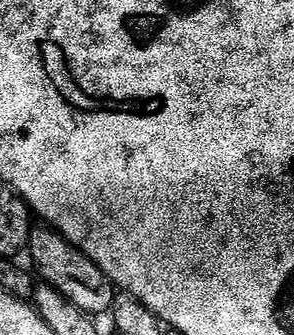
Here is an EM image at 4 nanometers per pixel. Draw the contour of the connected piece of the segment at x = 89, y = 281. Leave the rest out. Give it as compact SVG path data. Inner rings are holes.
M37 226L32 229L29 243L27 245L27 256L33 259L37 267L36 275L46 284L50 284L71 306L75 306L80 312L90 318L98 318L110 311L115 299L113 283L73 244L68 244L61 233L48 226ZM41 227L41 228L37 228Z

